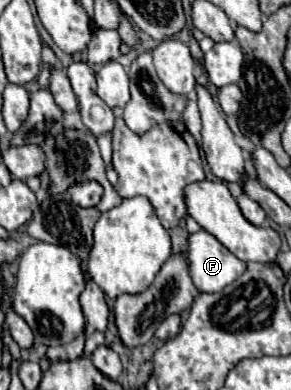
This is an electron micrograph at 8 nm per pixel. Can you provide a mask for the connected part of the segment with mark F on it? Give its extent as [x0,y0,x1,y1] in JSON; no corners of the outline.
[189,231,245,293]

